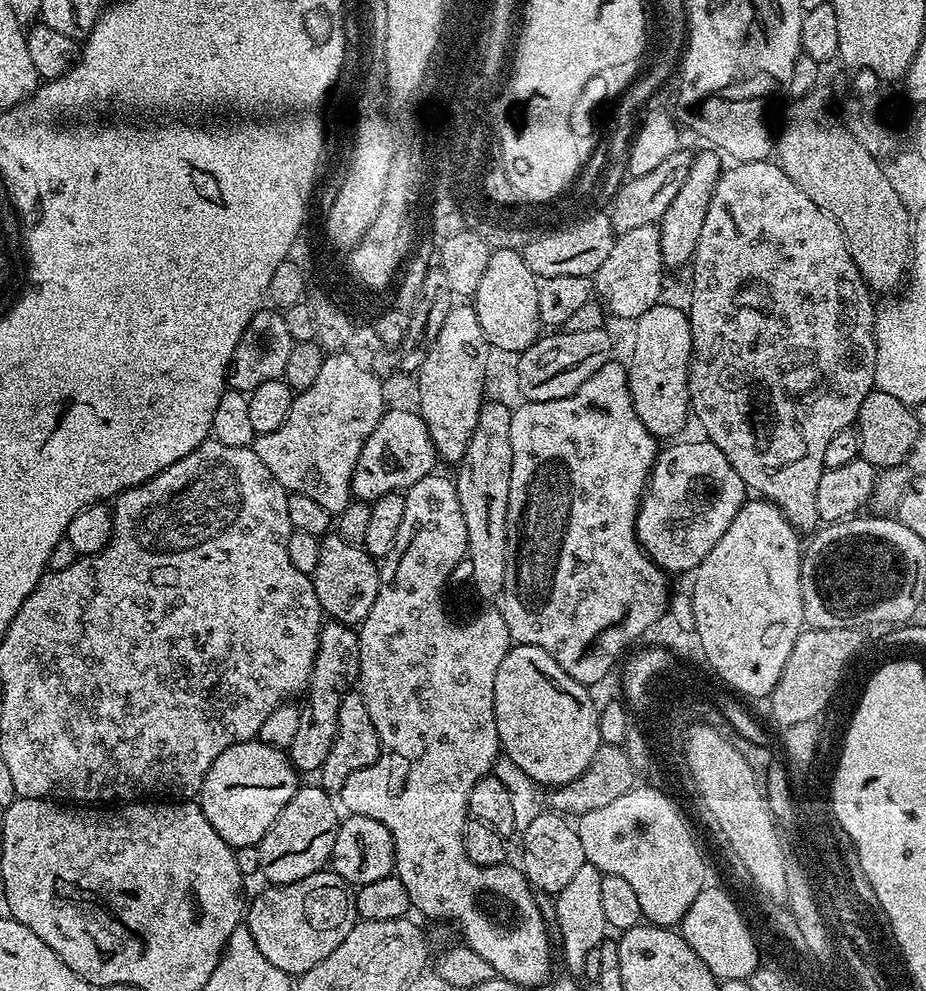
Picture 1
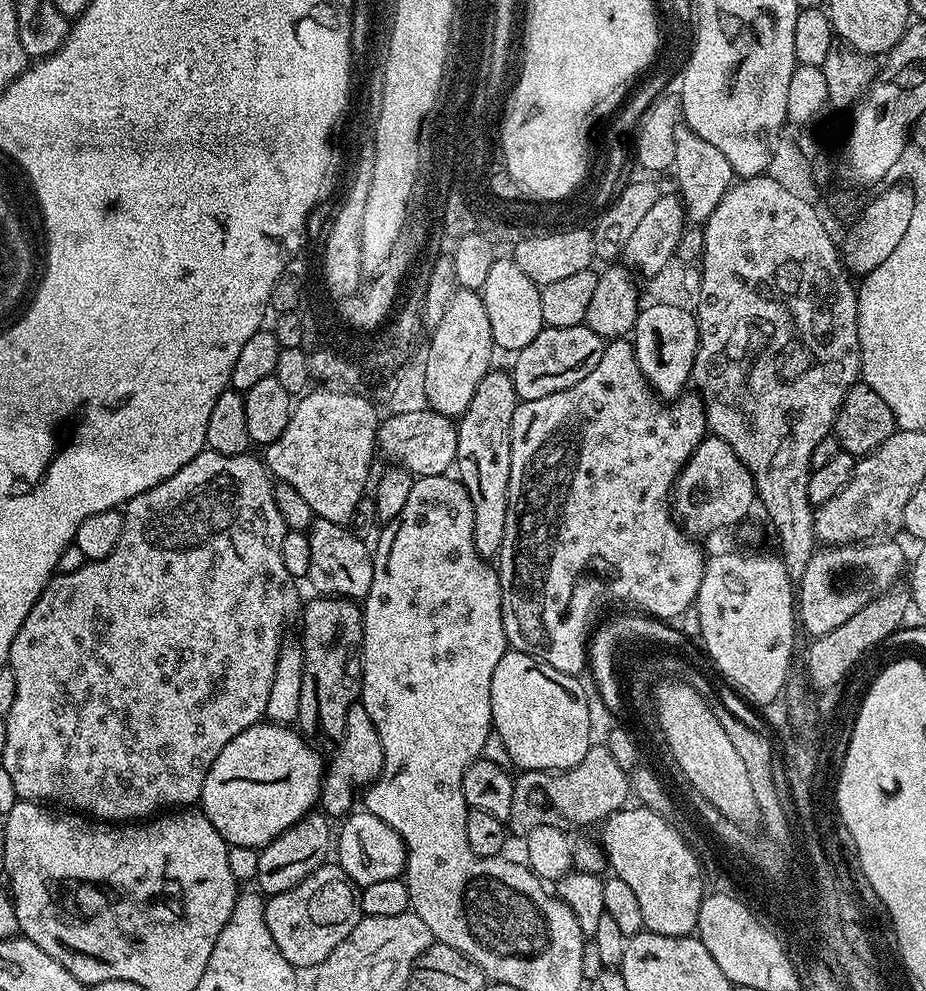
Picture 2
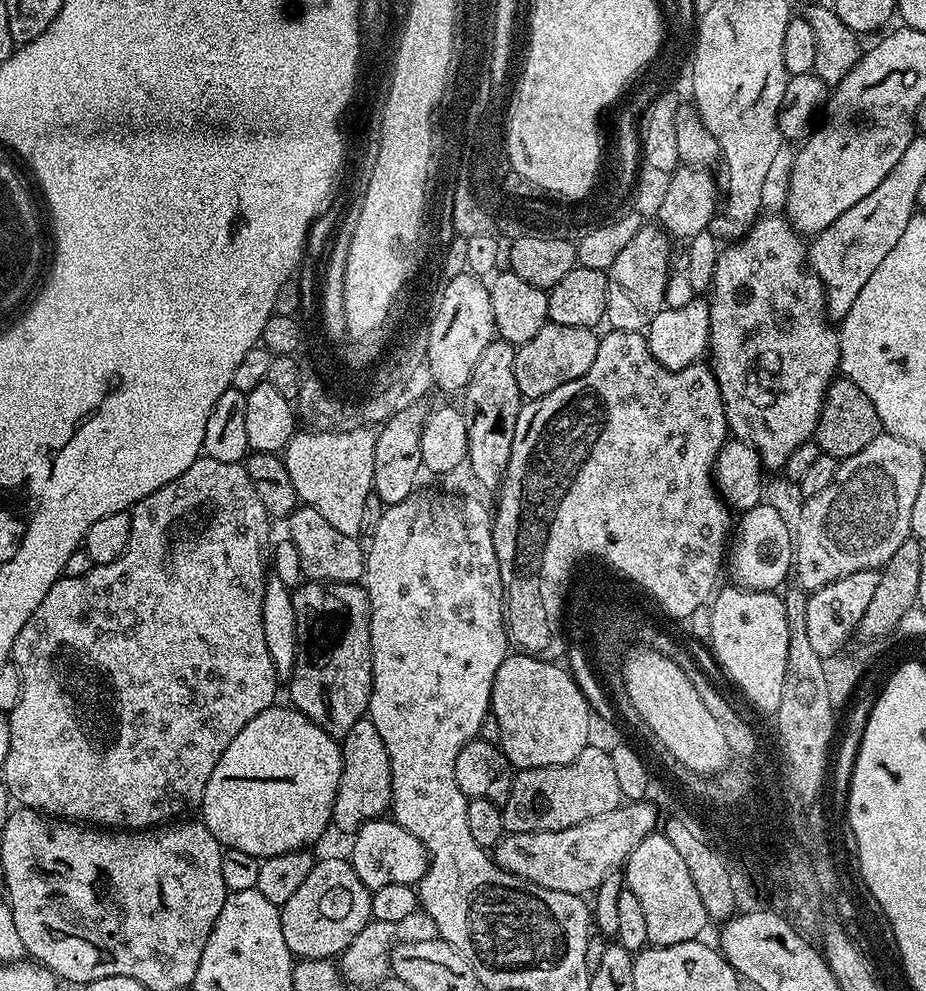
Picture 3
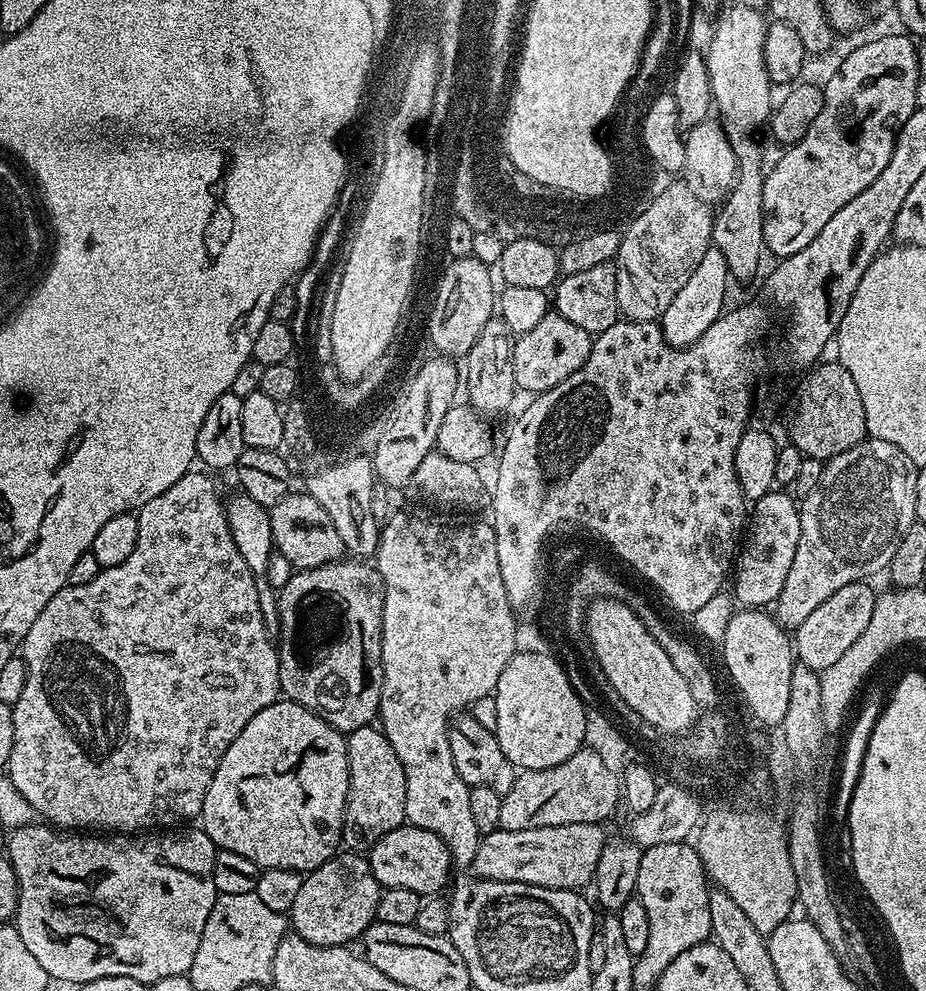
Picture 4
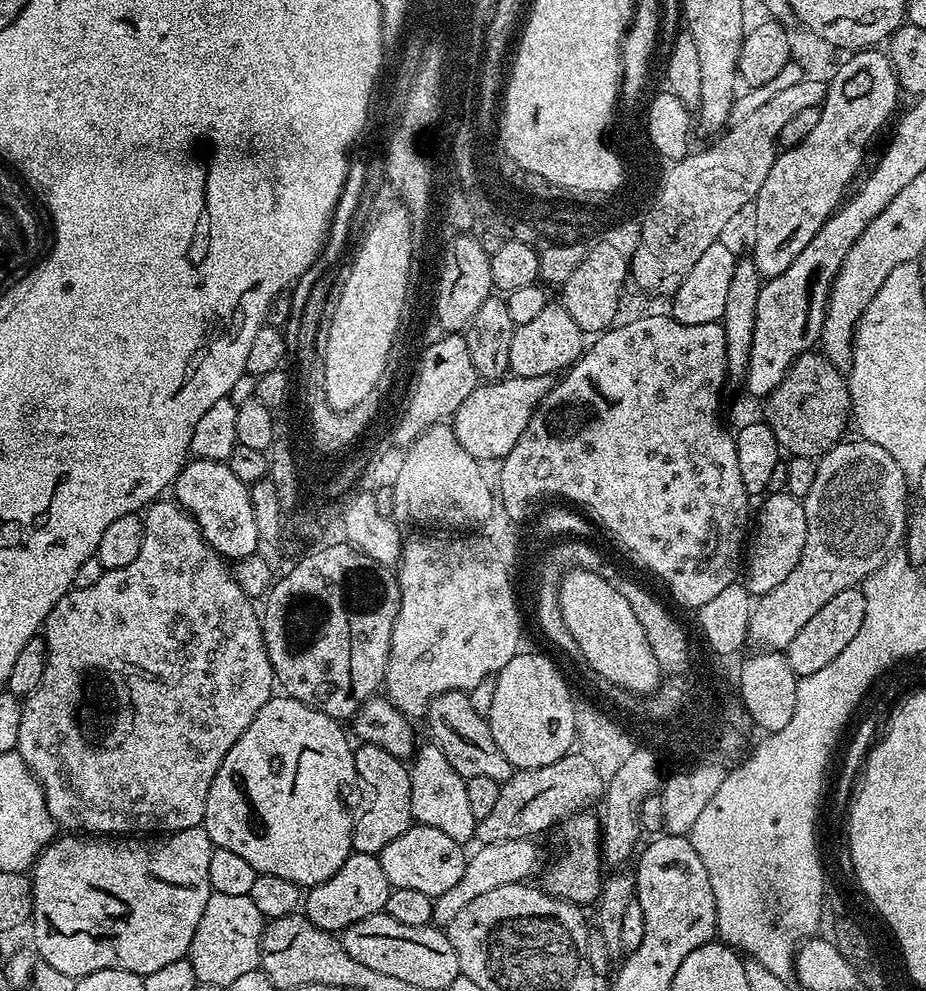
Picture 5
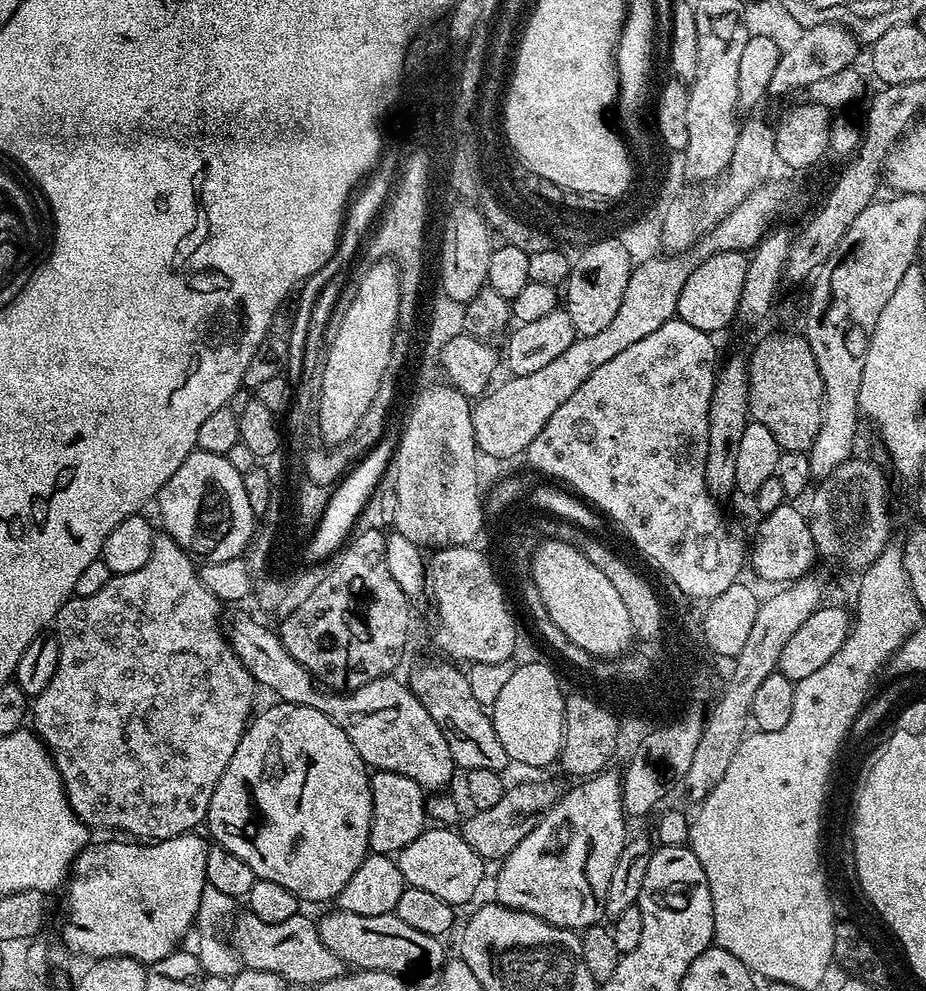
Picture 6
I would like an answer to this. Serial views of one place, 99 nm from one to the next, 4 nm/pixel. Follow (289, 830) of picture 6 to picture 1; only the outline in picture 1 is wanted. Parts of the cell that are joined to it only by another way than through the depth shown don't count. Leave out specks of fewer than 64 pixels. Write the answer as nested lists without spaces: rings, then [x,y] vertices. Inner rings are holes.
[[[260,739],[247,740],[222,750],[214,758],[214,766],[202,782],[198,797],[201,810],[206,814],[210,826],[233,850],[251,844],[259,845],[260,839],[274,826],[278,814],[294,798],[298,787],[298,773],[285,749],[264,744]]]

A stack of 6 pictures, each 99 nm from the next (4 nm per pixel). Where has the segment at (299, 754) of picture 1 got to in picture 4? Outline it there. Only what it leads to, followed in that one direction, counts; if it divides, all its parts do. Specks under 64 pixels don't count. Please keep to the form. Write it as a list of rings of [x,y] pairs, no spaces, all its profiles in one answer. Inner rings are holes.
[[[341,558],[333,564],[323,564],[317,568],[302,568],[293,571],[290,582],[278,589],[278,618],[280,619],[280,634],[278,651],[280,653],[280,690],[287,699],[298,706],[310,710],[318,718],[322,718],[331,728],[336,728],[345,734],[369,727],[377,719],[382,698],[382,606],[384,605],[384,583],[376,573],[371,563],[360,558]]]

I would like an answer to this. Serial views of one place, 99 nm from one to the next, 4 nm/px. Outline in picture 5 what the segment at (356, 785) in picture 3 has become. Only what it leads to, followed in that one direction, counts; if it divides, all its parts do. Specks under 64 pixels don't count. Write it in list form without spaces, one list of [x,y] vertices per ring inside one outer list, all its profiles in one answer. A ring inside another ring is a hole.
[[[361,743],[354,751],[354,766],[359,783],[365,784],[372,791],[372,801],[368,804],[368,809],[364,813],[355,817],[352,825],[352,851],[379,856],[394,838],[402,838],[406,830],[412,827],[412,773],[409,765],[403,759],[390,754],[389,750],[383,749],[380,745]]]

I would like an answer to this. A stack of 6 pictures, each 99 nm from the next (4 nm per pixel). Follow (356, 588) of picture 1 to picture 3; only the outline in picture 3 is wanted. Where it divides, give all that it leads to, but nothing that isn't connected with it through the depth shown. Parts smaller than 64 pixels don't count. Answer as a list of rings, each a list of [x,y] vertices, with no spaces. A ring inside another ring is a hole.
[[[298,506],[287,517],[287,539],[298,546],[298,554],[302,557],[302,570],[305,577],[312,582],[327,582],[330,584],[354,584],[364,579],[365,549],[360,548],[360,540],[355,536],[342,534],[342,530],[334,530],[318,510],[311,506]]]

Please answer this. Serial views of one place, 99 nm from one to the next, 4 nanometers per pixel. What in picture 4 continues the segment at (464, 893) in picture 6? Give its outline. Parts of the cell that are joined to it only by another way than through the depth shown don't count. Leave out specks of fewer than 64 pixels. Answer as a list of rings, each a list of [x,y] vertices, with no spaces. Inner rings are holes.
[[[407,822],[390,830],[390,834],[382,834],[382,838],[378,838],[378,842],[374,842],[374,846],[368,849],[366,859],[370,870],[374,870],[374,878],[378,878],[381,889],[414,890],[422,898],[435,897],[444,887],[445,891],[453,875],[452,868],[454,869],[450,850],[440,835]]]

